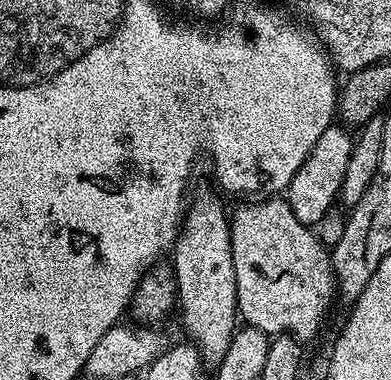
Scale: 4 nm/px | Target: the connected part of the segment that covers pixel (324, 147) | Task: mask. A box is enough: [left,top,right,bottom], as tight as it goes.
[287,124,355,227]

